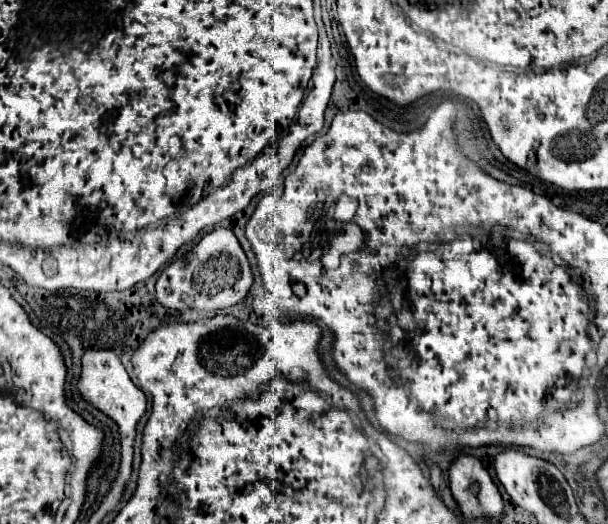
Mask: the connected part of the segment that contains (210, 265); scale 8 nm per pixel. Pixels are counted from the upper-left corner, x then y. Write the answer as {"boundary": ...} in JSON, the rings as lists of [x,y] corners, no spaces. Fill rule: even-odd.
{"boundary":[[[216,228],[210,234],[204,234],[196,244],[196,258],[190,264],[182,260],[166,266],[156,282],[156,300],[172,310],[222,310],[240,302],[254,278],[250,272],[248,258],[236,240],[234,232],[228,228]]]}

